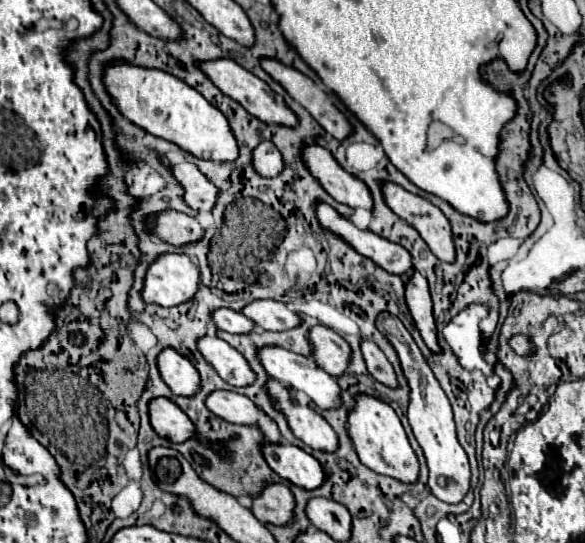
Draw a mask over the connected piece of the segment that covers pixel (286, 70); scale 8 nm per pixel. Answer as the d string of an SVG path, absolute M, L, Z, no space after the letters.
M263 59L261 65L277 83L281 83L287 89L287 93L295 101L299 101L315 117L315 121L331 137L343 141L353 133L353 125L347 121L347 117L333 105L327 93L321 91L309 77L305 77L297 69L291 69L279 61Z

